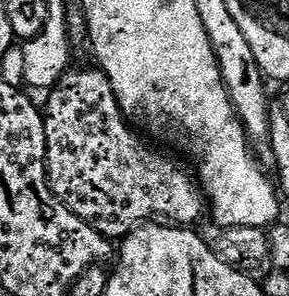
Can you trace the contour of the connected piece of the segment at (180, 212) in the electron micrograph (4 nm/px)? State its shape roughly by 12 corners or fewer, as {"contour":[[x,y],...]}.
{"contour":[[101,68],[44,107],[55,195],[114,241],[206,211]]}

